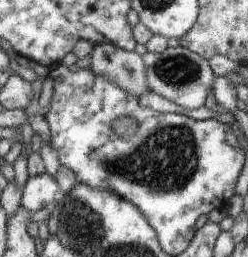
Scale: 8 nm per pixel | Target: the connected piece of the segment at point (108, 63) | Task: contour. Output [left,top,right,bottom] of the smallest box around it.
[89,43,150,97]

